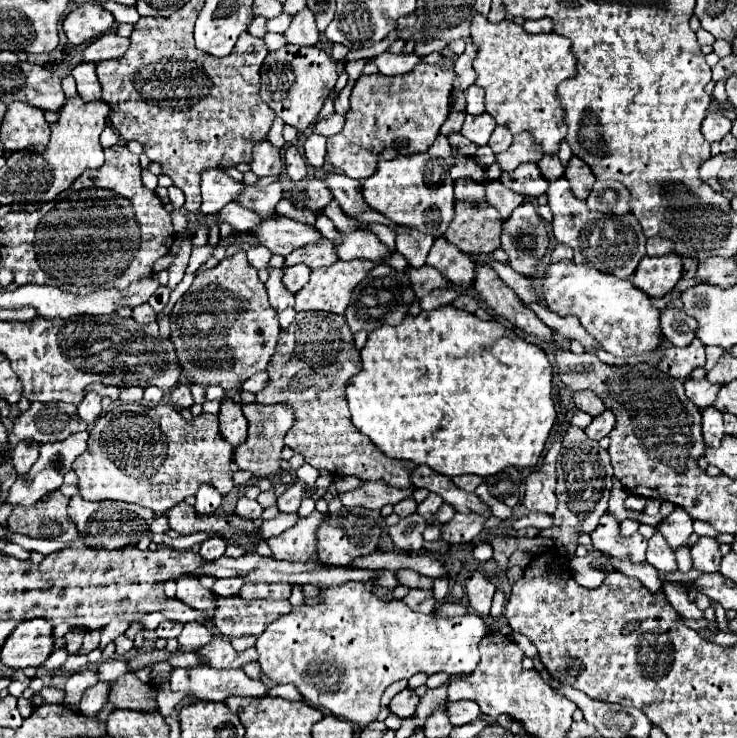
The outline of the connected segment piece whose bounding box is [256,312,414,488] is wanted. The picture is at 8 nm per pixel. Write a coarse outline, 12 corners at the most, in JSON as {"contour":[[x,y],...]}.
{"contour":[[298,312],[258,404],[296,414],[284,444],[334,476],[412,486],[414,462],[354,430],[362,370],[344,316]]}

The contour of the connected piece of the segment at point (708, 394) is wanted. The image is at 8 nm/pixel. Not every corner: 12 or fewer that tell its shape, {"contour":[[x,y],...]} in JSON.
{"contour":[[706,378],[684,382],[686,396],[694,404],[708,408],[720,384]]}

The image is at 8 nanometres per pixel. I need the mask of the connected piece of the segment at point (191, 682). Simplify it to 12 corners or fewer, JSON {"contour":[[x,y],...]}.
{"contour":[[174,668],[170,690],[226,702],[264,698],[268,686],[238,670]]}

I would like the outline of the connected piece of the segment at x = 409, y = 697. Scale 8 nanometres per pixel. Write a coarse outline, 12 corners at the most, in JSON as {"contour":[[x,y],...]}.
{"contour":[[406,688],[388,704],[400,718],[414,716],[420,698]]}

